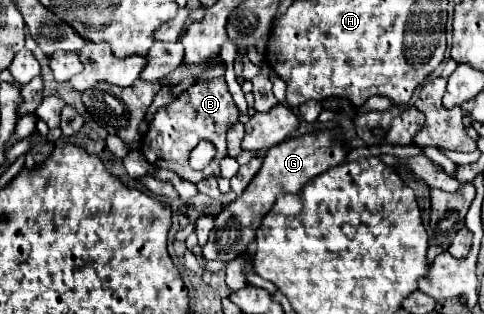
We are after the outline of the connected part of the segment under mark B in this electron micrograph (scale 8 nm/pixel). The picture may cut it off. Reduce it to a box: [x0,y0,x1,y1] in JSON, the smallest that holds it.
[142,78,238,184]

